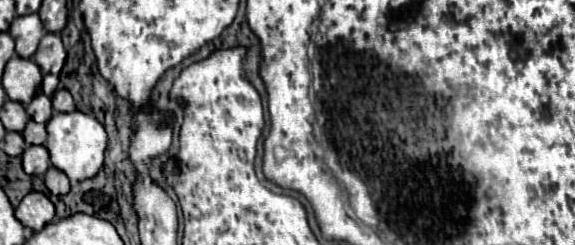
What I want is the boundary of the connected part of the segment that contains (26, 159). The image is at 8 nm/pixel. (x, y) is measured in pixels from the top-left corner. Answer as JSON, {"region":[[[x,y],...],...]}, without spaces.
{"region":[[[29,146],[23,152],[23,168],[31,176],[43,176],[51,166],[49,152],[45,146]]]}

